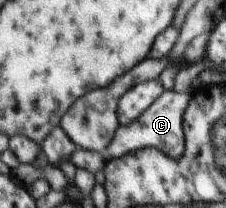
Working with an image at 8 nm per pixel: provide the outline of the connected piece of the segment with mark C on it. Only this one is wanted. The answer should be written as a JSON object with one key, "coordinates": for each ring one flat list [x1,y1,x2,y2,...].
{"coordinates":[[165,90,162,96,154,101,136,121,128,126,119,126,110,142,108,157,122,158,126,154,134,153,138,149,154,147,166,152,170,158,178,160,185,150,184,114,189,108,191,93]]}

